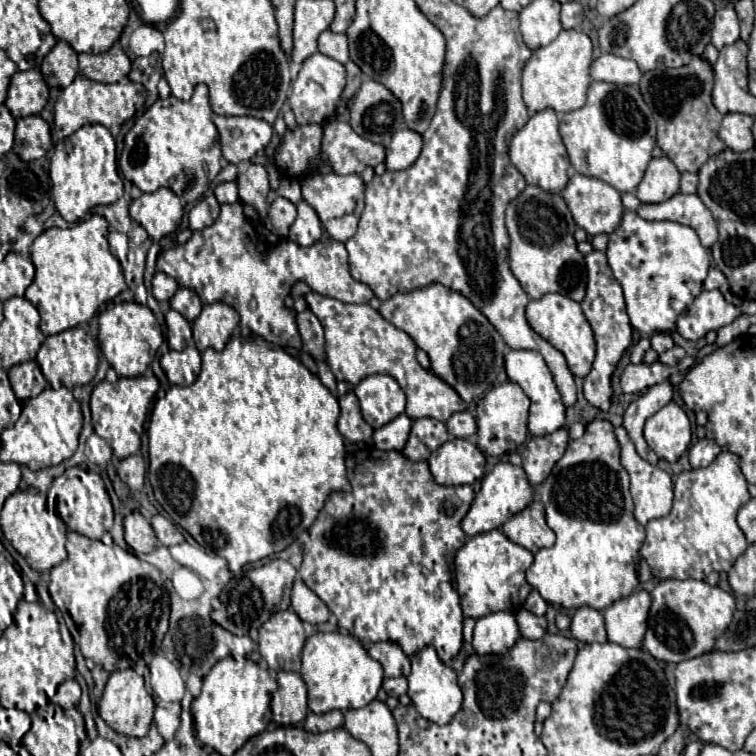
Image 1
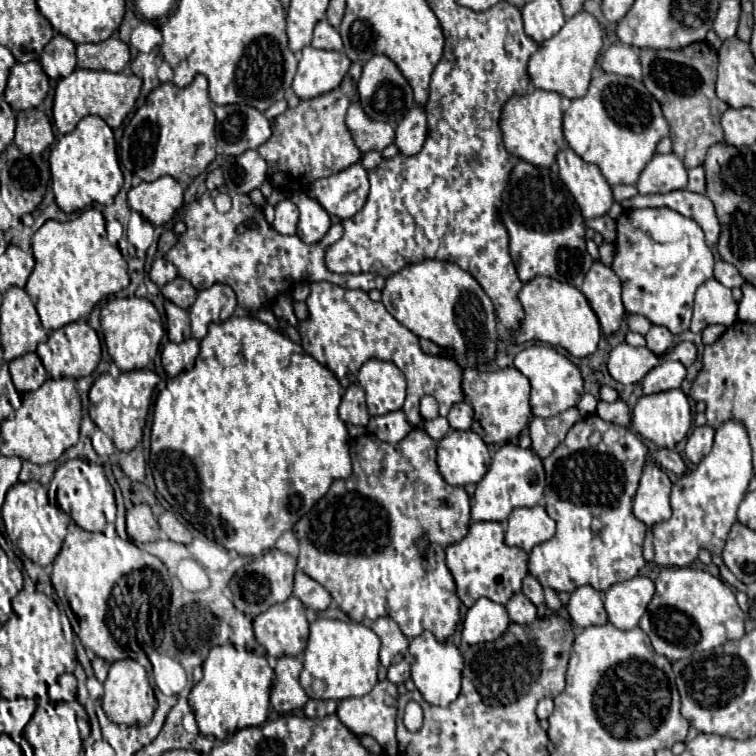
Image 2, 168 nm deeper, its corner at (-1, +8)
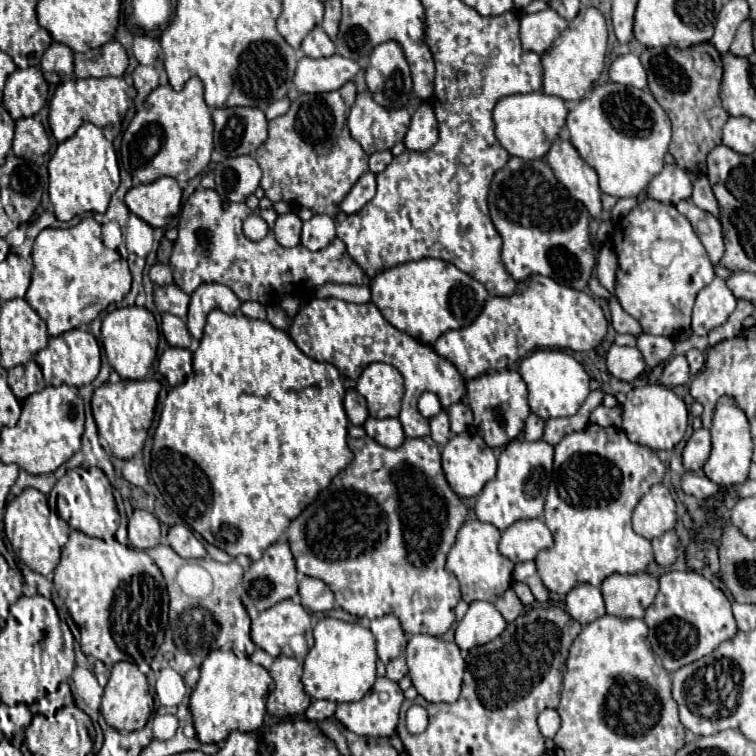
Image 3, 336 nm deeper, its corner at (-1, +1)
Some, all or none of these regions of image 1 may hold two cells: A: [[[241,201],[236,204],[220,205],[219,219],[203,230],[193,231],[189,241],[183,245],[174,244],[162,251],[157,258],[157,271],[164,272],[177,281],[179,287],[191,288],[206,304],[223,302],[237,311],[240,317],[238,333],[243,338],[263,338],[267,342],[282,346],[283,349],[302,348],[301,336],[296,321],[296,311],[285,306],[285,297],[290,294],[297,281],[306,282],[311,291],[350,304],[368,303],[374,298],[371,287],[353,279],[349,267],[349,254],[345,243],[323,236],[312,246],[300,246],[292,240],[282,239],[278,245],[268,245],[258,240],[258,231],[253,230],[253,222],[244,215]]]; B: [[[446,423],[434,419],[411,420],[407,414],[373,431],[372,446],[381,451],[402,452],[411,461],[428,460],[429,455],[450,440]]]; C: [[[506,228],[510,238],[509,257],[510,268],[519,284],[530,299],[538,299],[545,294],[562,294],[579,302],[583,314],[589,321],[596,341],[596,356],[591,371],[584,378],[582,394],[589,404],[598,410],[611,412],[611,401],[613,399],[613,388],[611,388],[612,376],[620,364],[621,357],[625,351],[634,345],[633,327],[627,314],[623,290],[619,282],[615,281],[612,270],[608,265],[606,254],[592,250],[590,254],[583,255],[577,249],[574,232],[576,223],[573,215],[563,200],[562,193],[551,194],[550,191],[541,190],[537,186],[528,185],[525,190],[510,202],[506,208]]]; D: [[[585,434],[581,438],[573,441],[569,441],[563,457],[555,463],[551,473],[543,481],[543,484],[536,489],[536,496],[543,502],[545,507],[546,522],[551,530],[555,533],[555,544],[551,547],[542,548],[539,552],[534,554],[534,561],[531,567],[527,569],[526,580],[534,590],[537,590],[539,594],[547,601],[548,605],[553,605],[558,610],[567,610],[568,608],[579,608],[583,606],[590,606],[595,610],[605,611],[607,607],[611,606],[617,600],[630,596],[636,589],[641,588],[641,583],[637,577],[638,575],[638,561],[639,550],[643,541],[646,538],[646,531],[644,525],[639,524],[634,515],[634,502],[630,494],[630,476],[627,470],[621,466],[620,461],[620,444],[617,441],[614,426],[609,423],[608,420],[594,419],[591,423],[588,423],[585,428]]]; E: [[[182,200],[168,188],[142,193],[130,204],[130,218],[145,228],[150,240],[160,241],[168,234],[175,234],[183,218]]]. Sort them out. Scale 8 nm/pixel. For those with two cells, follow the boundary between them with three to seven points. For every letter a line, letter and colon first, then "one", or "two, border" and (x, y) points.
A: one
B: two, border (414, 421), (411, 424), (402, 451)
C: two, border (584, 256), (587, 274), (586, 292), (584, 298), (579, 302)
D: one
E: one

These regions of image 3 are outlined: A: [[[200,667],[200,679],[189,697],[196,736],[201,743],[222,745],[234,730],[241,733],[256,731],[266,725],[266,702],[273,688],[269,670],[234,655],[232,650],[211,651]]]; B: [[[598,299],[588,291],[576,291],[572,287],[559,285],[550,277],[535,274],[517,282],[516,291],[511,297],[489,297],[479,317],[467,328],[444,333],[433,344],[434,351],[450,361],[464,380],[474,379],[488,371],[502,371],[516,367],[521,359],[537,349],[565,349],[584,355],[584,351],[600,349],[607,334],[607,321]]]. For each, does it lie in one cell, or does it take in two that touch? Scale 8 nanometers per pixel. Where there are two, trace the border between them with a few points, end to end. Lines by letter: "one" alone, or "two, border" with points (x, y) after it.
A: one
B: one

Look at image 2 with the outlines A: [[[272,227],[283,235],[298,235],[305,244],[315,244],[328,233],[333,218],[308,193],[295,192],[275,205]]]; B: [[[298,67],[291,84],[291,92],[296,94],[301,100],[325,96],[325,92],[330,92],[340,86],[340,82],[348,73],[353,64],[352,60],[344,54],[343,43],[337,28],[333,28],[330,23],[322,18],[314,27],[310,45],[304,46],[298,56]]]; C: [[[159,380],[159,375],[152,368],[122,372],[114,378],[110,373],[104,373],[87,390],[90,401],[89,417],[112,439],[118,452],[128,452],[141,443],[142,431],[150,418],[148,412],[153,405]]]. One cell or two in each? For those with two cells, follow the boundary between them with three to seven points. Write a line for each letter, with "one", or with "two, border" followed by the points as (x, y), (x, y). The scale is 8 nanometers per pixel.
A: two, border (290, 197), (290, 200), (298, 210), (296, 234)
B: two, border (310, 45), (318, 49), (342, 51)
C: one

